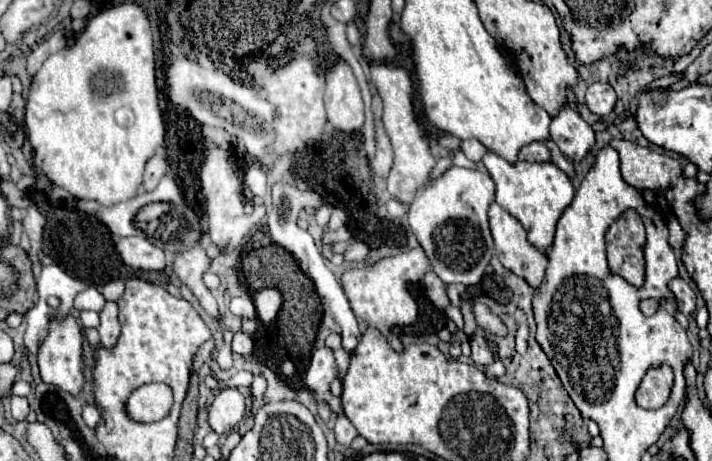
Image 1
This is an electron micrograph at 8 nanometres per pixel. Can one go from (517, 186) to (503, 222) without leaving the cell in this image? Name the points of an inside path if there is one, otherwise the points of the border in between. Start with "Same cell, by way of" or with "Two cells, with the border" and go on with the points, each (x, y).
Two cells, with the border (494, 202), (501, 205), (505, 211), (508, 211), (509, 215), (515, 217), (525, 228), (527, 241), (535, 249), (546, 254)

